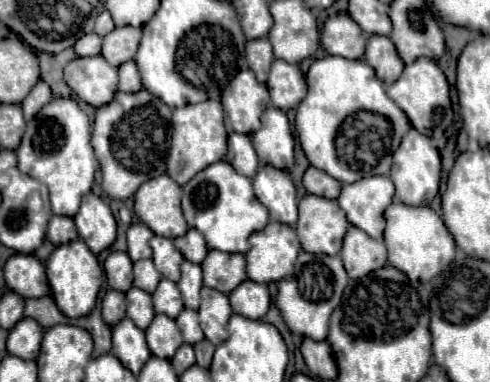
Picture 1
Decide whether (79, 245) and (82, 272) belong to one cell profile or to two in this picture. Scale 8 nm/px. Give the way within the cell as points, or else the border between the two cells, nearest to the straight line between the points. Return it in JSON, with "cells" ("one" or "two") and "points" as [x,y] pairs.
{"cells":"one","points":[[79,259]]}

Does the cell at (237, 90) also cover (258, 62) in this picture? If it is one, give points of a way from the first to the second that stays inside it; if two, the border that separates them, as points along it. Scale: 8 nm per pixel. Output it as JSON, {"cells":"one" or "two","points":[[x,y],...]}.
{"cells":"two","points":[[245,66],[247,68],[250,68],[251,72],[255,73],[256,79],[260,83],[266,84]]}

